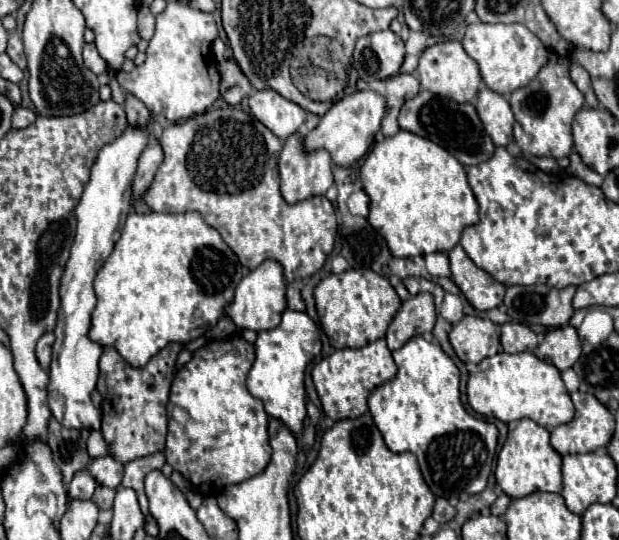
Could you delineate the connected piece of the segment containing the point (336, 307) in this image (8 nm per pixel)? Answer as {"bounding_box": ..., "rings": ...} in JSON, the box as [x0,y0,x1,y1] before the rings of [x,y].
{"bounding_box":[315,269,401,349],"rings":[[[347,269],[343,273],[339,273],[339,275],[325,277],[315,287],[315,303],[317,303],[317,313],[319,313],[321,327],[323,327],[325,335],[329,337],[329,341],[331,341],[331,345],[335,349],[345,349],[345,347],[357,349],[357,347],[365,347],[367,343],[385,337],[387,325],[391,323],[393,315],[401,307],[401,299],[395,293],[395,289],[391,287],[391,283],[385,277],[373,273],[371,269]]]}

